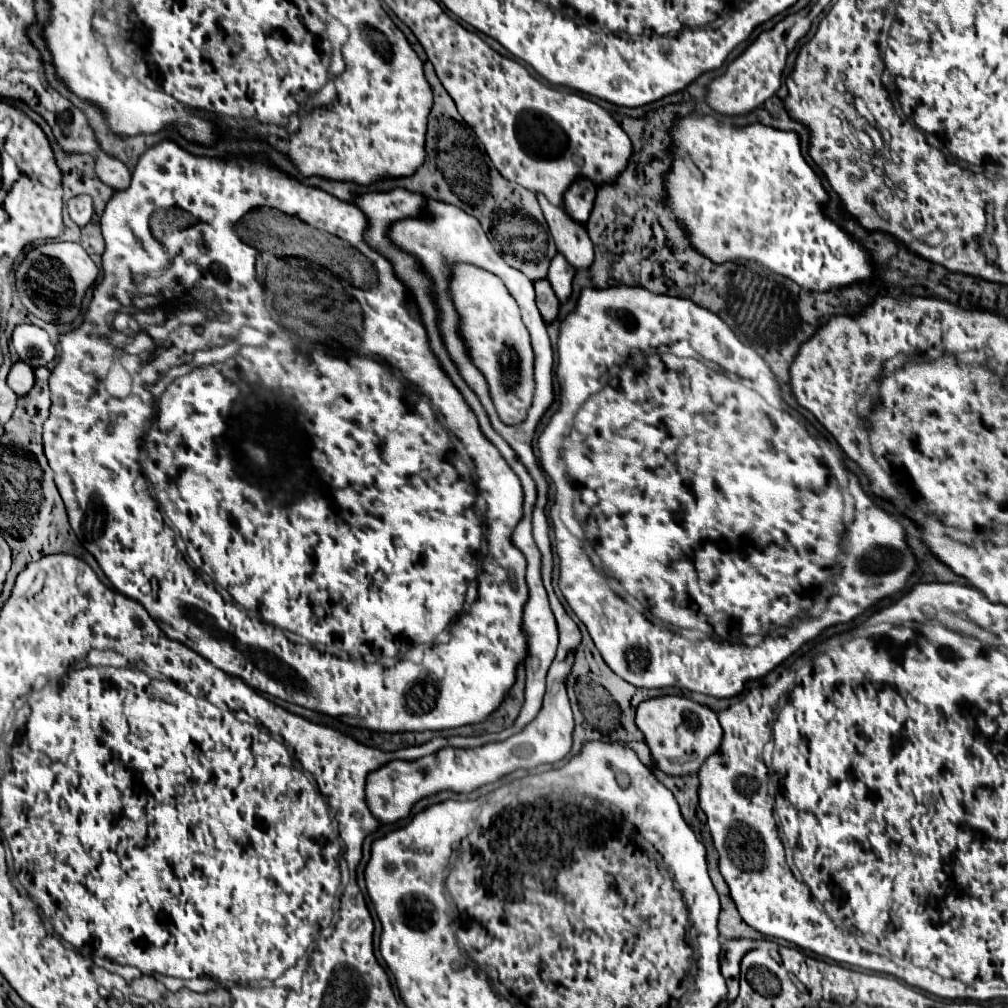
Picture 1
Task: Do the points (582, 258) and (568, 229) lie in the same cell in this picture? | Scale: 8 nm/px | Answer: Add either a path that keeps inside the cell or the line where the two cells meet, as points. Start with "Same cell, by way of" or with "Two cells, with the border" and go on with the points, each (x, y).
Same cell, by way of (577, 251)

